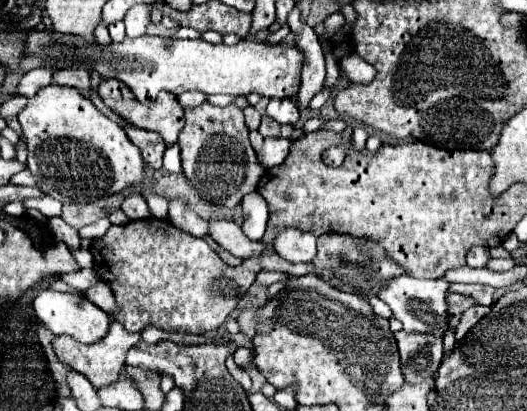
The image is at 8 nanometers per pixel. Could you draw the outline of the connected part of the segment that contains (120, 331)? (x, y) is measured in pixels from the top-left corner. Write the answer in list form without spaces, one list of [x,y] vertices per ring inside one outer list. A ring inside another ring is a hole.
[[[111,321],[109,333],[93,345],[81,345],[79,341],[73,341],[73,337],[69,337],[69,335],[57,335],[53,339],[53,349],[55,349],[55,353],[57,353],[57,357],[63,365],[67,365],[69,369],[85,375],[93,383],[93,387],[99,389],[101,385],[111,385],[113,381],[117,381],[117,375],[119,375],[121,367],[125,365],[127,351],[133,345],[137,345],[139,339],[141,339],[139,333],[129,333],[121,323]]]

